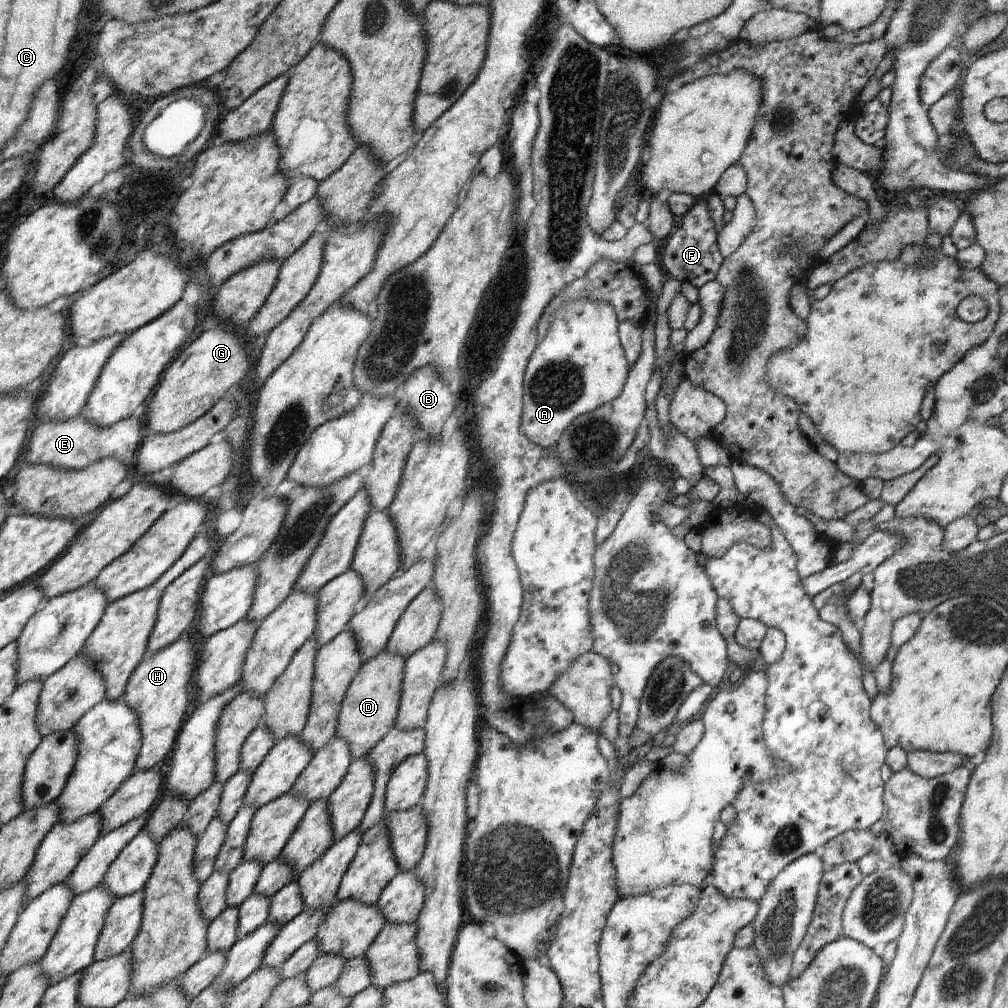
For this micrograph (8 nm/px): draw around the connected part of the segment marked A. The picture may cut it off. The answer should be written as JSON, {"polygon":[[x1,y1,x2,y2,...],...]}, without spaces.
{"polygon":[[588,294,578,300,564,302,556,312,552,312,548,334,534,349,524,372,522,424,520,424,522,434,542,448,554,448,561,434,578,416,593,412,622,394,629,368,619,340,619,322,614,308,608,302,596,300]]}

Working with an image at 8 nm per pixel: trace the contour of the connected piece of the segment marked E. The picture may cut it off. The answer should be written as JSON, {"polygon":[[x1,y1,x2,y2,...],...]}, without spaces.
{"polygon":[[142,411,136,416,130,416,120,420,113,426,100,428,78,415,72,420,50,420,50,422,36,423,34,434,30,436,26,464,48,464,54,468,66,468,66,470,82,470,88,464,102,460,102,458,120,458,124,466,130,467,136,463,138,444,143,432]]}

